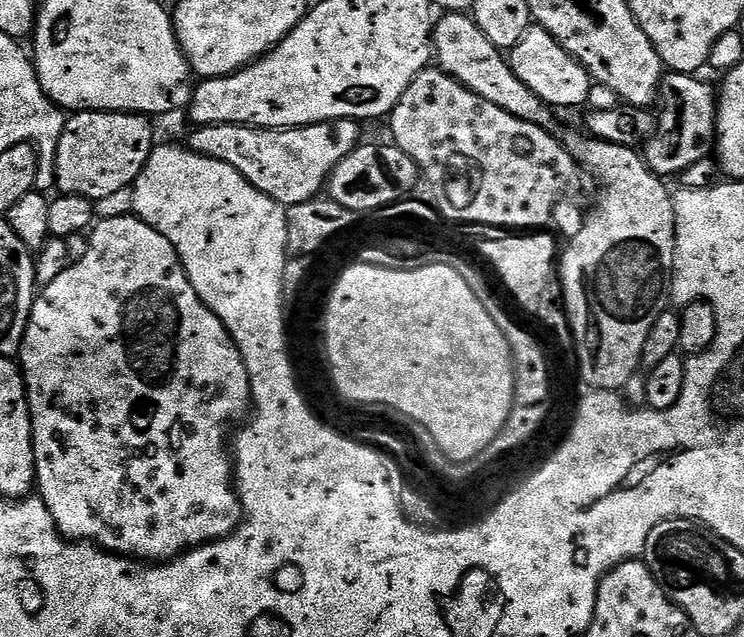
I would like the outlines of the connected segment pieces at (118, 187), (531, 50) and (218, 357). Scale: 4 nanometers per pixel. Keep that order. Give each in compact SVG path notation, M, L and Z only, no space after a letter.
M78 112L69 115L64 121L62 138L58 140L54 161L59 191L65 196L81 196L95 202L118 191L131 189L154 147L152 124L149 117L141 116L138 112Z
M533 26L522 34L522 38L510 49L510 63L514 74L518 74L520 81L538 98L543 104L553 109L559 108L584 108L588 102L588 95L594 83L587 70L576 61L560 43L539 26Z
M131 214L110 218L109 220L97 219L88 238L88 249L81 254L80 260L73 259L68 268L62 270L62 274L58 274L58 278L54 278L54 282L50 282L50 286L39 289L36 301L32 304L32 313L28 319L24 340L20 343L18 363L20 371L24 373L24 385L28 391L28 409L32 419L32 445L36 459L36 488L40 499L44 501L46 510L50 510L50 518L54 518L54 526L60 531L64 539L73 542L91 542L103 548L106 552L117 556L127 556L141 562L175 560L177 556L187 552L189 548L198 548L202 544L224 539L241 522L240 498L236 495L234 487L234 460L230 455L230 432L228 436L227 430L224 429L224 423L227 420L236 420L244 411L246 411L245 413L249 411L252 399L252 384L248 380L248 371L244 365L244 359L238 350L238 346L233 342L232 335L224 329L224 323L202 302L202 298L198 298L194 286L190 286L190 282L186 278L174 246L170 246L170 242L166 242L166 238L162 238L162 234L158 234L158 230L146 226L146 222L142 222L135 214Z

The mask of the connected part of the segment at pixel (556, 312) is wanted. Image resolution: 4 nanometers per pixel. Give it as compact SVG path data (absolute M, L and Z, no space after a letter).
M544 231L541 237L535 239L484 244L483 249L495 261L498 278L520 303L521 310L541 320L558 339L568 342L572 340L572 330L568 326L568 313L564 311L564 286L560 282L556 243L557 237Z

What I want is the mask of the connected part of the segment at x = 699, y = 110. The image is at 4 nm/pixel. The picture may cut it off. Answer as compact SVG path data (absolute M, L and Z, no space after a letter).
M668 72L660 81L659 99L665 108L659 109L656 133L642 149L648 169L661 178L679 177L694 162L702 162L713 155L716 143L716 105L718 92L701 77L686 72Z

